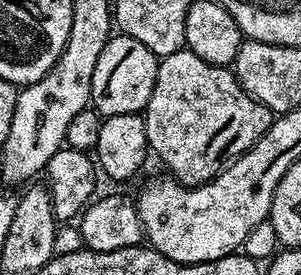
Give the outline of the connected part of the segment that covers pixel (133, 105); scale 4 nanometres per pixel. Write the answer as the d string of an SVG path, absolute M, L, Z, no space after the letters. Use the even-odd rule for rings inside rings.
M113 34L108 37L106 46L102 46L102 54L98 54L98 63L94 66L91 107L101 117L143 113L150 102L150 94L154 94L157 74L158 57L146 50L138 38Z

